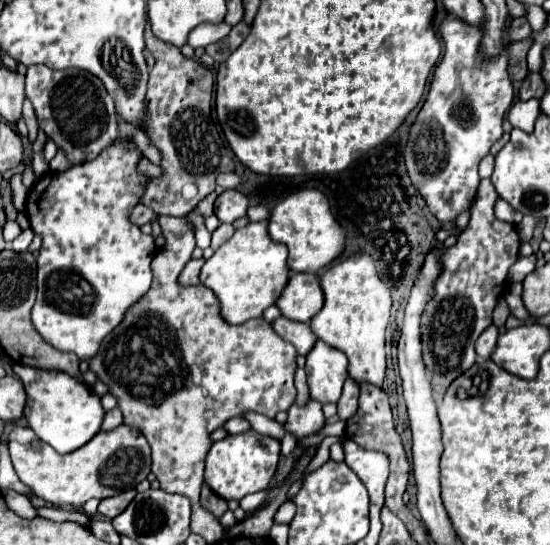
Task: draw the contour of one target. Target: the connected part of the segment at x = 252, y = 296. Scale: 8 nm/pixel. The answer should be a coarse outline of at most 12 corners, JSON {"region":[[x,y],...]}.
{"region":[[268,221],[236,229],[200,281],[228,323],[280,299],[288,249]]}

